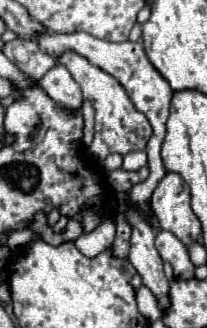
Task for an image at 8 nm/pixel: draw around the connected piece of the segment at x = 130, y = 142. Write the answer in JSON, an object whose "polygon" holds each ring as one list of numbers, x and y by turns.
{"polygon":[[67,50,61,56,57,56,57,62,63,64,71,72,73,80,83,90,83,98,89,100,91,106,95,108,95,138,93,138,93,144,85,150,85,154,93,162,103,162,105,156,111,154,111,152,117,152,117,154,123,156,127,152,143,150,147,146,147,140,153,132,151,124,139,110,135,110,135,106,131,104,125,88,111,74,93,66,85,56,81,56,73,50]]}

